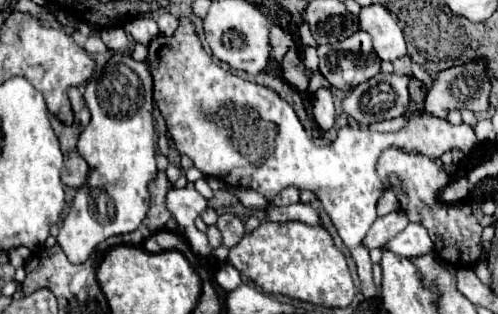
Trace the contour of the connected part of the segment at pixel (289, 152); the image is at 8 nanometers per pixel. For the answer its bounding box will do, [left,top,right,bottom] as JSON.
[148,17,478,297]

